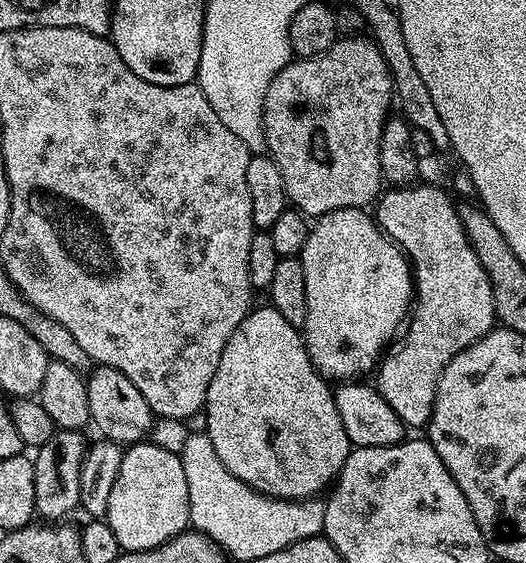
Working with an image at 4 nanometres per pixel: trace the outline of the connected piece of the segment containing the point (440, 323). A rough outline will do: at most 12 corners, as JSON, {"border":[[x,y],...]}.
{"border":[[390,187],[378,226],[415,299],[375,369],[409,430],[451,358],[493,331],[493,283],[454,197]]}

